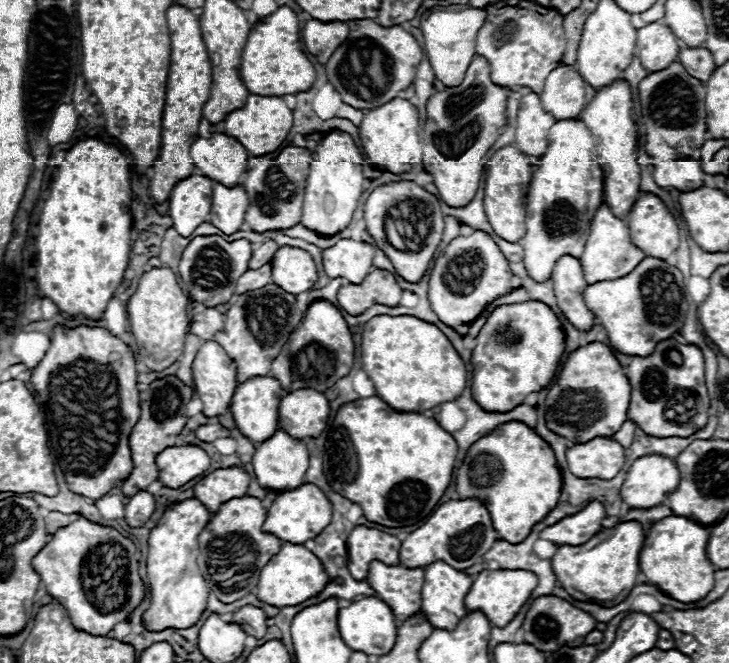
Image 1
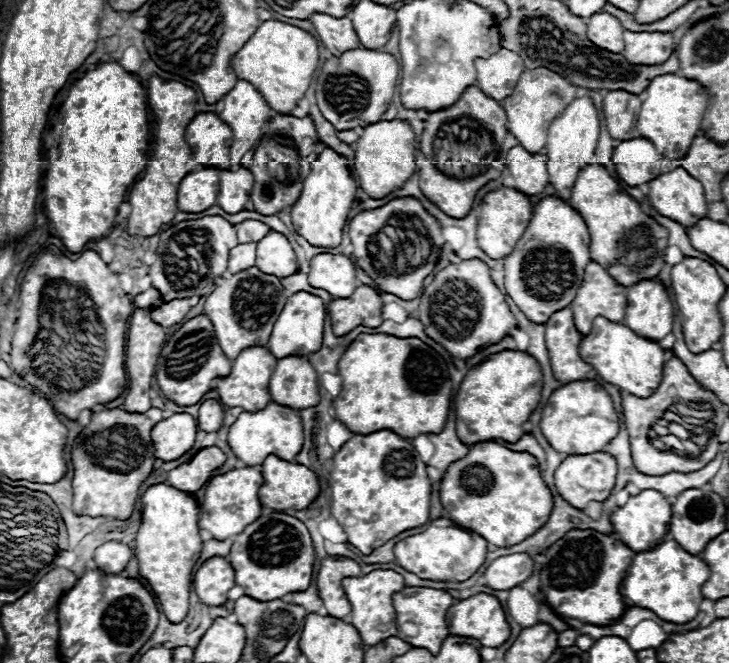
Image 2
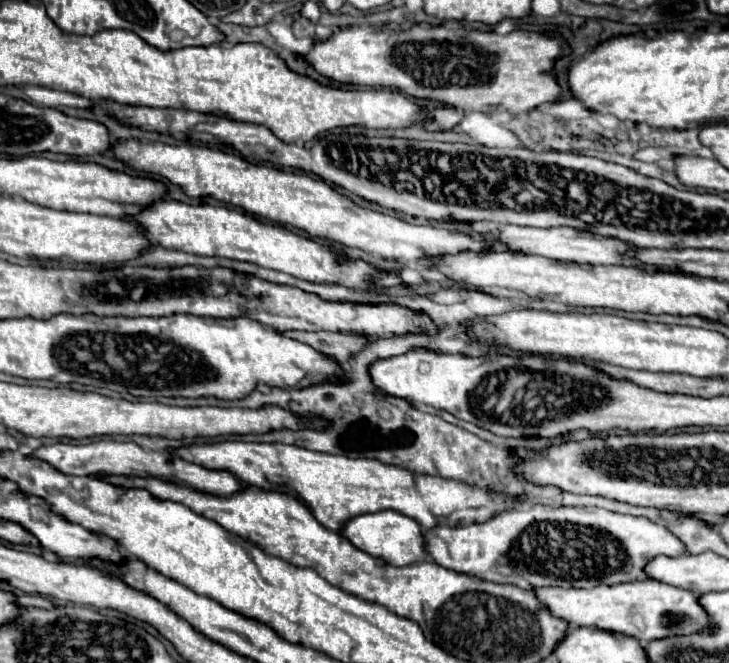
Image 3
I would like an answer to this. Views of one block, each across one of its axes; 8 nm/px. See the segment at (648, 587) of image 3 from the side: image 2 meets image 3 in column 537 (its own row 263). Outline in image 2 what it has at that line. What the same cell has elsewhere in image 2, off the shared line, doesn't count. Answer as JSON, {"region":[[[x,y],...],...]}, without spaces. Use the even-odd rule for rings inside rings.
{"region":[[[590,262],[586,266],[586,278],[578,288],[574,302],[574,324],[582,336],[590,334],[594,318],[610,318],[610,322],[622,322],[626,312],[626,288],[612,280],[602,266]]]}

